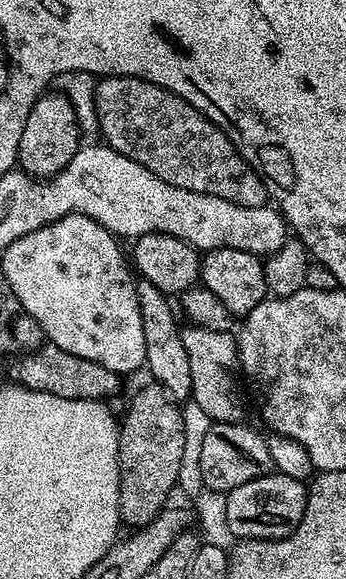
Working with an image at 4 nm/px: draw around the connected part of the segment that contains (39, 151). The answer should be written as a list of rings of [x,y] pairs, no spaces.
[[[46,93],[33,102],[31,113],[23,125],[23,138],[17,142],[17,162],[20,170],[34,179],[48,181],[58,175],[75,157],[78,147],[83,143],[81,124],[77,121],[77,114],[71,101],[65,94]]]

